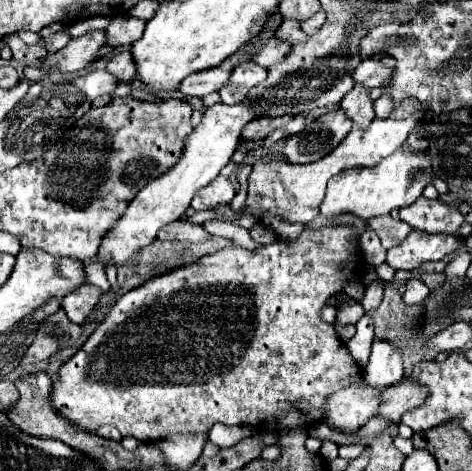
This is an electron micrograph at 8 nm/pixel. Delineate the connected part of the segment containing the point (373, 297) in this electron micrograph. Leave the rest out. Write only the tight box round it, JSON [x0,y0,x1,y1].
[360,282,384,312]

